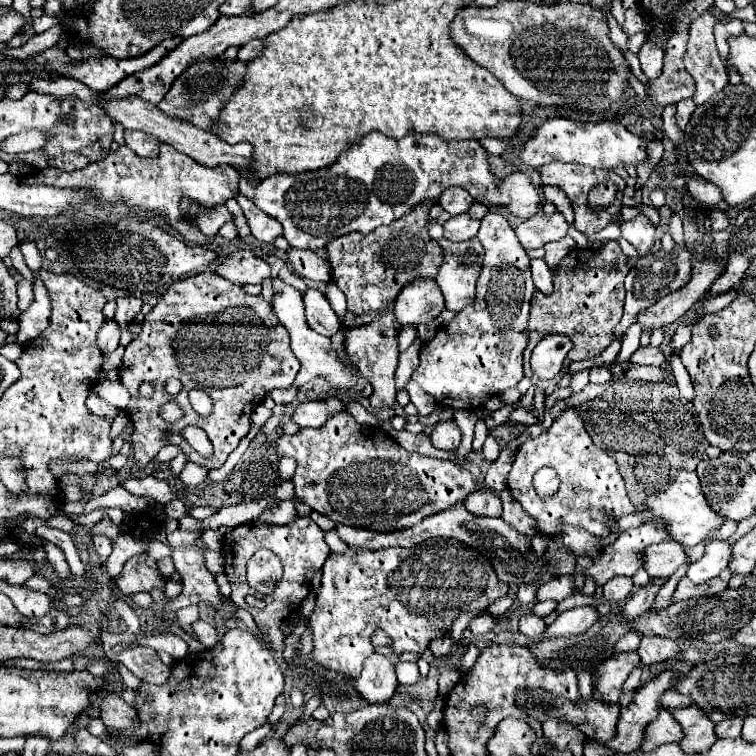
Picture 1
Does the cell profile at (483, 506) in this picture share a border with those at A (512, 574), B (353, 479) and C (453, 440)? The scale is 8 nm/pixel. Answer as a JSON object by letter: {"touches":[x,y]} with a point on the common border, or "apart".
{"A":{"touches":[478,515]},"B":{"touches":[471,493]},"C":"apart"}

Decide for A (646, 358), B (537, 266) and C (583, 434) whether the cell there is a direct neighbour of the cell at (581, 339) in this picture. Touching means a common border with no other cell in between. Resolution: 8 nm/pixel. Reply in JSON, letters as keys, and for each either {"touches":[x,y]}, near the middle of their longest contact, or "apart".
{"A":"apart","B":{"touches":[552,285]},"C":"apart"}

